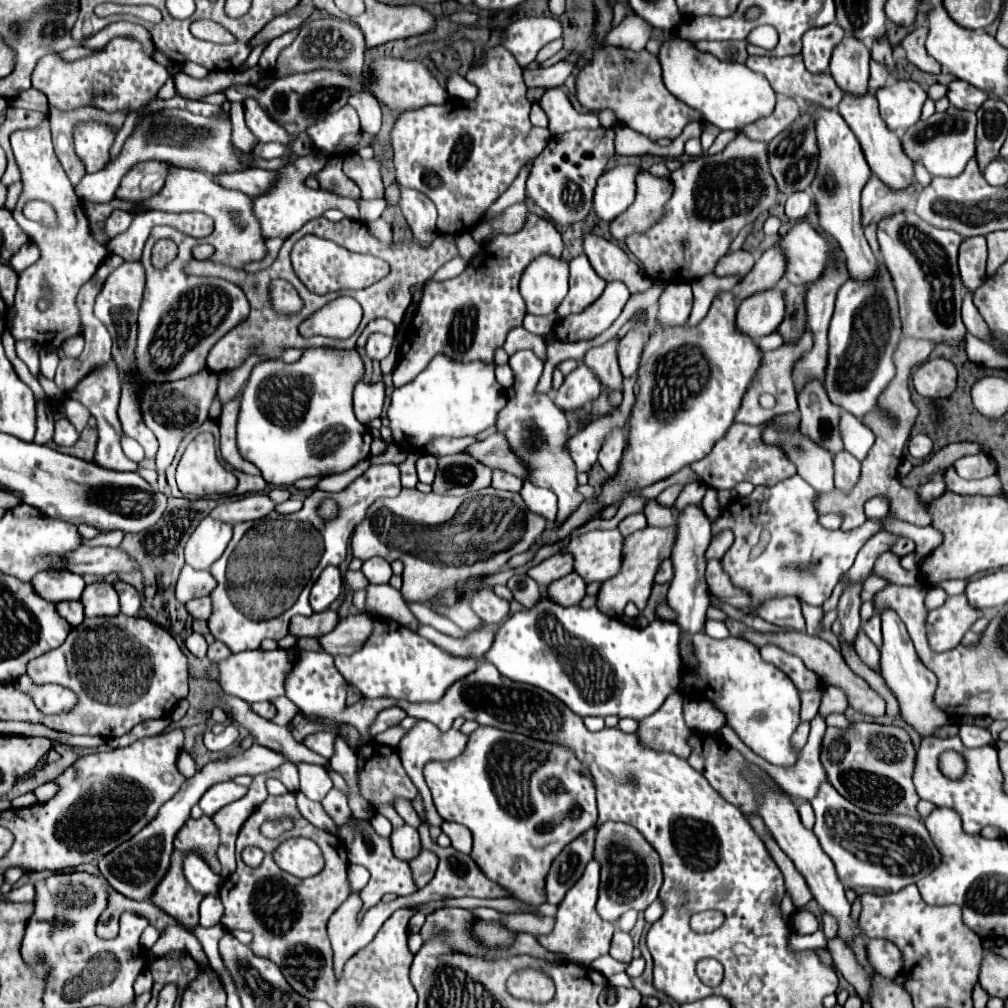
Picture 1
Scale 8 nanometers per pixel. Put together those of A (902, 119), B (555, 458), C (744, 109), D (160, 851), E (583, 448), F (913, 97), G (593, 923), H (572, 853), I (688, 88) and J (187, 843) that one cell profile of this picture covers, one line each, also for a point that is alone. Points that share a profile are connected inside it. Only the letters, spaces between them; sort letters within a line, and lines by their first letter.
A F
B
C I
D
E
G
H
J

